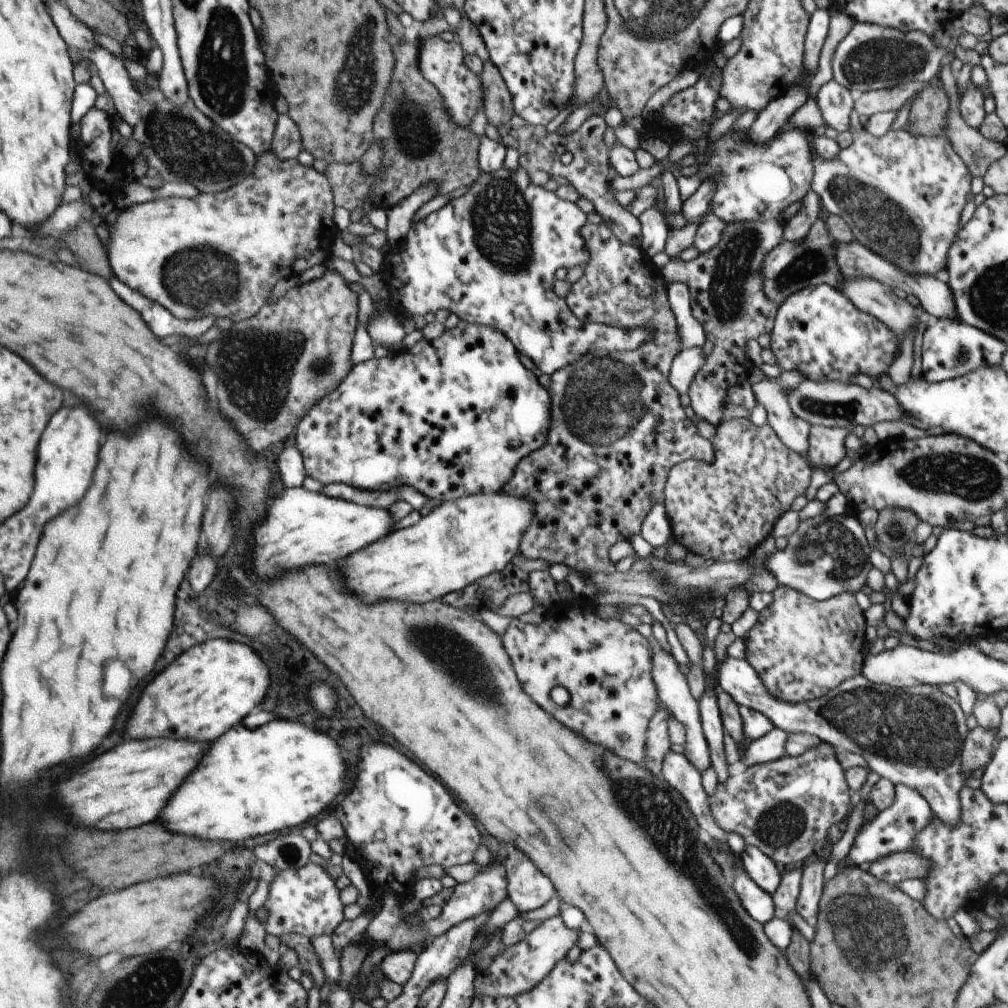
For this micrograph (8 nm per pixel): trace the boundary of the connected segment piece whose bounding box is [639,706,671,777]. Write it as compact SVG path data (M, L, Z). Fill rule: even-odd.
M663 706L658 709L656 715L653 715L646 732L647 759L644 760L644 763L639 764L656 777L661 777L660 770L664 754L670 751L670 740L666 733L666 722L669 717L671 714Z

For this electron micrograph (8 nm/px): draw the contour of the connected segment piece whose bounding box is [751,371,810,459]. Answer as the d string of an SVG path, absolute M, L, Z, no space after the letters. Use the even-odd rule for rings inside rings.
M780 371L777 377L766 377L752 384L751 388L756 402L766 410L767 425L789 449L807 459L810 424L797 418L788 403L788 393L803 379L804 377L795 371Z

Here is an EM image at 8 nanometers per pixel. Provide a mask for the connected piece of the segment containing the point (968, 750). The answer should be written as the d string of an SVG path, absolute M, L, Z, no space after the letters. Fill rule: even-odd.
M979 725L968 730L961 747L962 771L970 774L972 771L981 770L989 762L999 741L997 733L998 728L982 728Z

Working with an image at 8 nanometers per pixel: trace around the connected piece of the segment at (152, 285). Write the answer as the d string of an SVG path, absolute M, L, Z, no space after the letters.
M267 152L258 156L258 163L255 170L241 184L231 187L222 193L201 193L199 198L165 197L158 198L146 203L139 203L129 208L118 211L116 221L110 225L102 223L109 233L109 242L106 244L106 251L110 258L110 263L121 282L131 286L133 290L141 292L143 296L163 304L173 316L177 318L203 318L203 316L219 316L219 318L229 318L238 323L255 316L269 300L273 294L273 288L279 280L289 278L293 275L300 275L304 270L309 270L317 264L325 264L327 258L333 252L335 236L340 232L333 220L336 199L332 189L332 181L327 175L317 172L315 168L303 166L298 159L281 160L276 153Z

